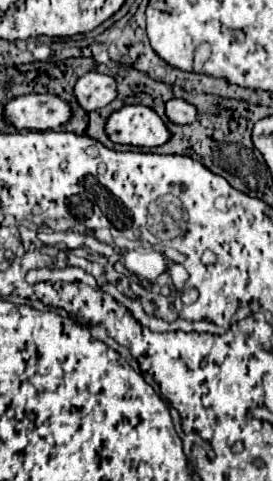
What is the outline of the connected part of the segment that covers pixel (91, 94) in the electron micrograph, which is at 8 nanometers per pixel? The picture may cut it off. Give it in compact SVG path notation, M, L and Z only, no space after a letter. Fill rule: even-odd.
M87 72L77 80L75 96L85 110L103 108L117 98L115 78L101 72Z

